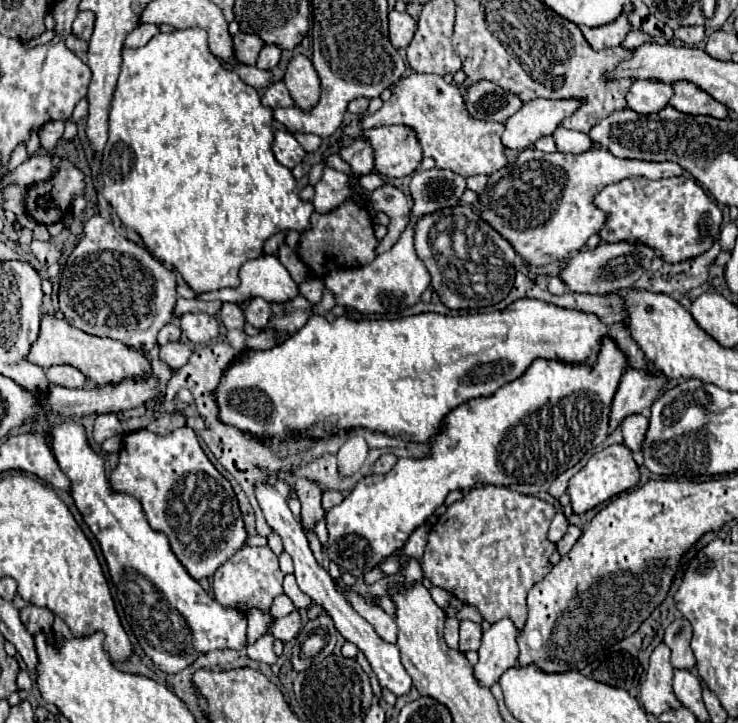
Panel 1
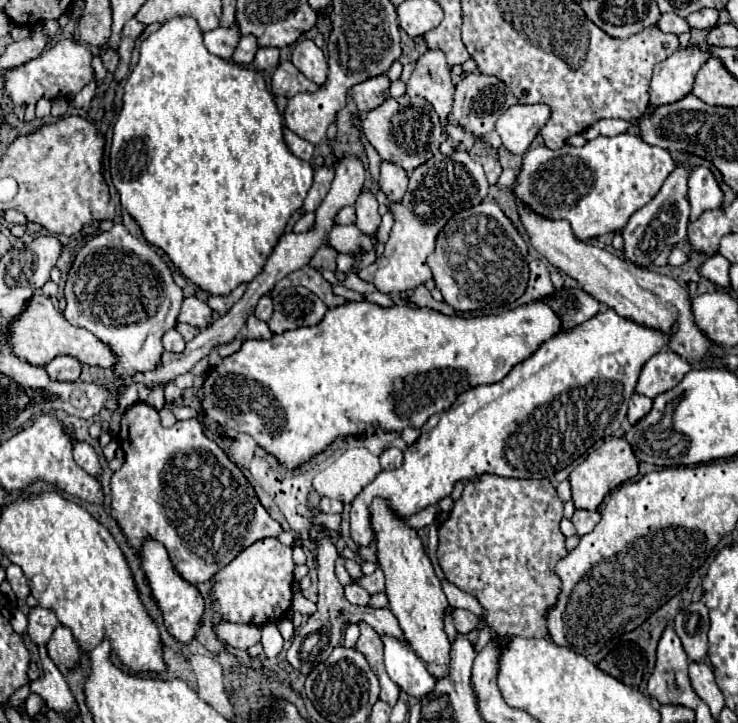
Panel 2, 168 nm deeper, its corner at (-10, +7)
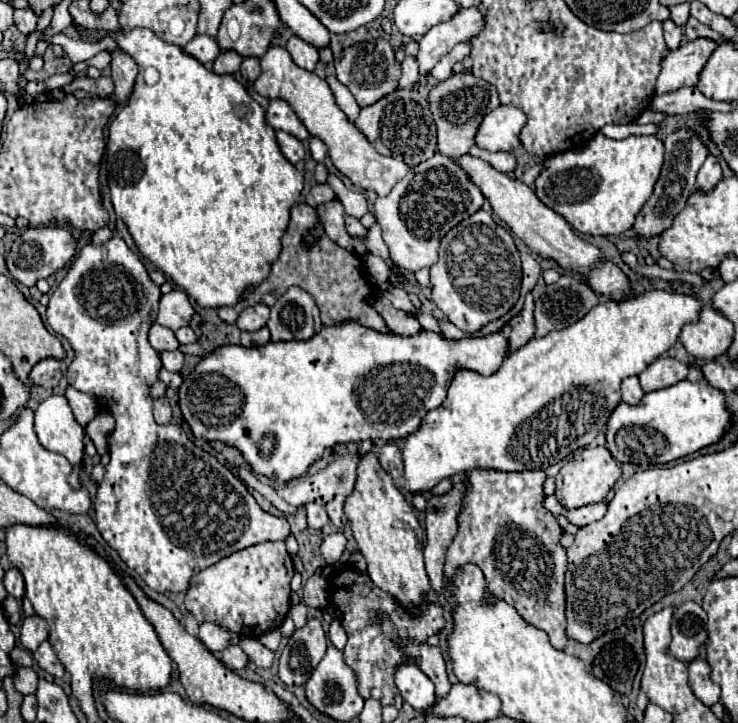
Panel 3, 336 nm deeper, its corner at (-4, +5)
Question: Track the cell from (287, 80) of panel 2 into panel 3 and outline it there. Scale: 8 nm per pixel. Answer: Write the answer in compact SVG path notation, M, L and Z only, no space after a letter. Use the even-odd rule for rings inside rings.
M270 45L268 51L260 57L260 65L262 65L262 75L254 81L252 85L254 91L268 99L288 101L298 119L308 129L308 133L312 137L318 137L328 147L328 155L334 167L342 175L346 175L356 187L364 191L370 189L378 197L386 197L392 191L392 187L408 173L410 167L406 163L394 157L384 157L372 147L372 143L362 135L362 131L358 131L358 127L352 121L348 121L346 113L338 107L330 85L324 79L320 79L316 73L298 67L284 47Z

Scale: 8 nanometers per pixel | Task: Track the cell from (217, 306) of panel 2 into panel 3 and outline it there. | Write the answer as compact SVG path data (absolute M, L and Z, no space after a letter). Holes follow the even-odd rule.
M308 203L294 205L286 237L282 239L282 253L280 253L278 261L272 265L270 277L266 281L262 281L258 287L248 287L246 299L242 303L238 301L234 307L220 307L218 309L220 319L226 321L226 323L236 323L238 315L248 305L264 303L264 305L272 307L278 301L278 295L284 295L288 287L296 285L296 287L302 287L304 291L308 291L314 297L316 305L320 307L324 325L330 327L330 325L346 323L348 319L352 319L352 321L358 321L360 325L370 327L374 331L390 333L382 315L376 313L376 309L370 303L378 295L378 289L368 281L368 277L364 273L362 259L356 257L356 253L352 253L352 251L340 247L338 243L334 243L326 233L322 233L320 239L314 241L312 245L304 243L304 237L316 225L318 225L318 215L316 215L314 207L310 207Z

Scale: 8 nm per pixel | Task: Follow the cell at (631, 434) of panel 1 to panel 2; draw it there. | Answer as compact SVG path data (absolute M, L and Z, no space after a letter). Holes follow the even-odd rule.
M634 393L628 405L628 421L630 425L636 425L636 421L640 421L640 417L646 417L652 409L652 399Z

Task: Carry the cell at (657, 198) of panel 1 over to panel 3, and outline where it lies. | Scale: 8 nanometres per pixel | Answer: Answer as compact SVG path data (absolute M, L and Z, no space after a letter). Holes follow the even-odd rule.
M708 155L706 161L704 161L704 165L698 171L696 189L710 191L720 179L722 179L722 167L720 167L720 163L718 163L718 159L714 155Z

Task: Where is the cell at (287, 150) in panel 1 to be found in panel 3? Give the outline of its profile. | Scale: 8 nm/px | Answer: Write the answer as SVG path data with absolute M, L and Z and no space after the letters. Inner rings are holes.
M276 131L276 139L278 139L278 145L280 145L280 151L284 153L284 157L290 163L298 163L306 155L306 149L304 149L302 141L296 139L294 135L290 135L286 131Z

